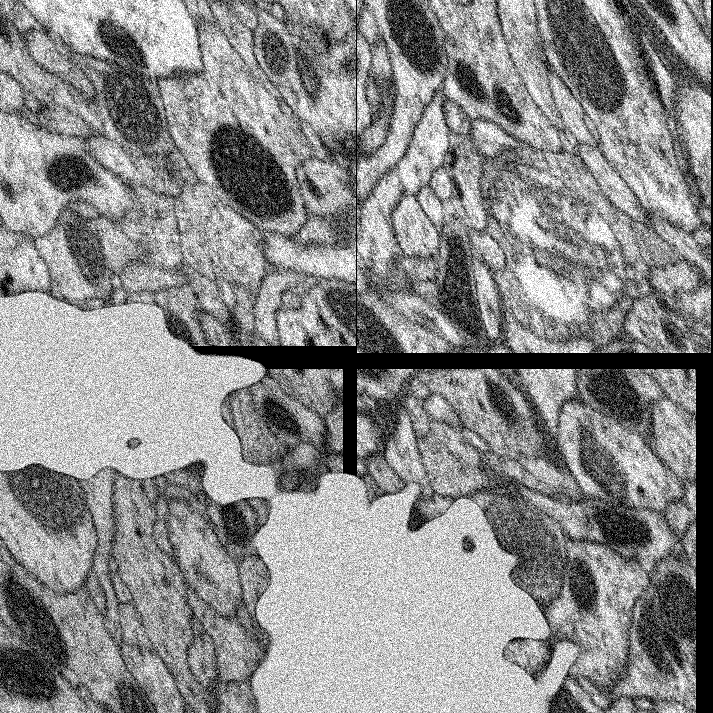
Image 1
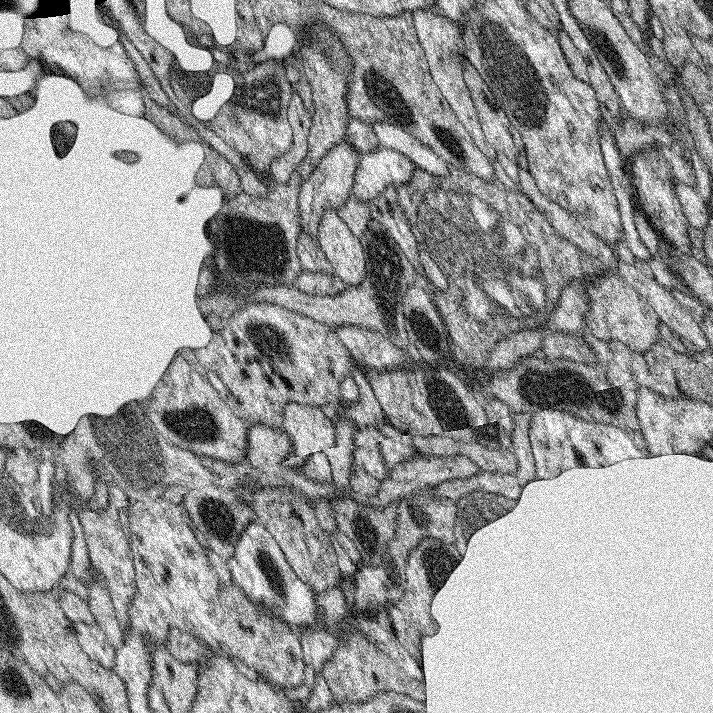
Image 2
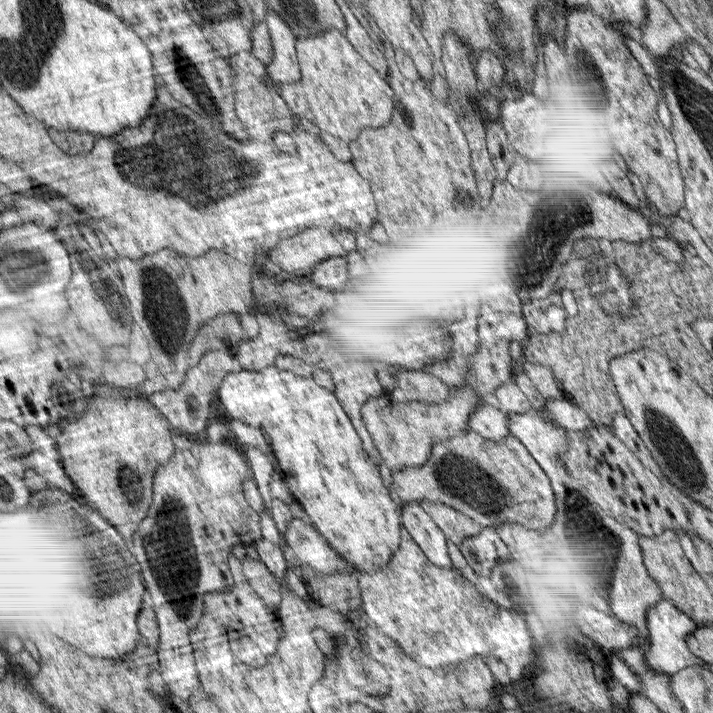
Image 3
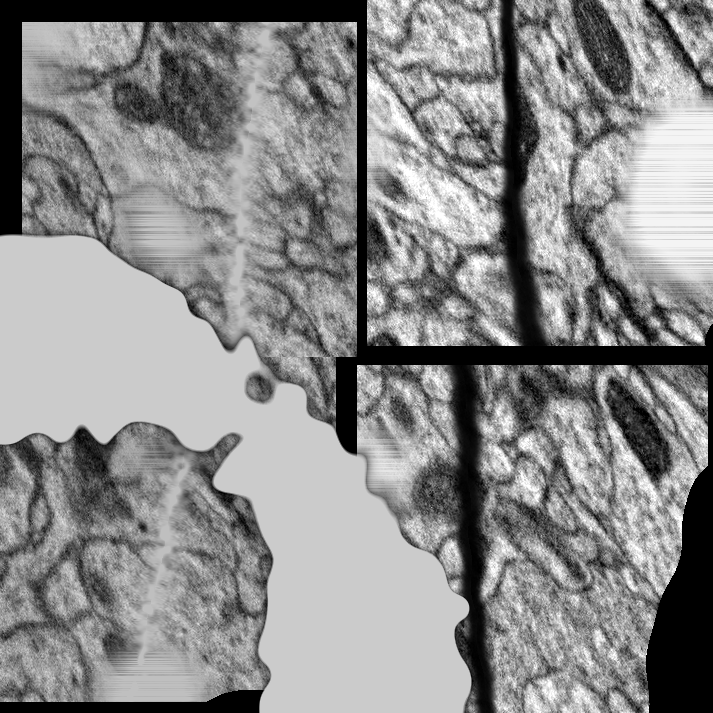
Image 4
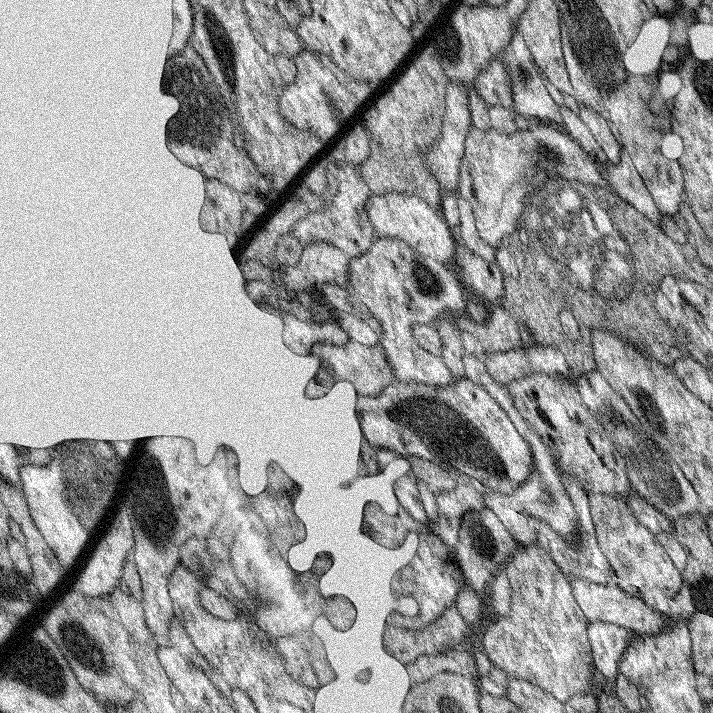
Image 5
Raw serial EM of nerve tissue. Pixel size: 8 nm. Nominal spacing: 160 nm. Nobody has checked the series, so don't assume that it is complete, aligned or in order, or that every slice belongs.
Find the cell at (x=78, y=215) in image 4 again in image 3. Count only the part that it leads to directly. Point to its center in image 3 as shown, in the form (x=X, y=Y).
(x=92, y=312)

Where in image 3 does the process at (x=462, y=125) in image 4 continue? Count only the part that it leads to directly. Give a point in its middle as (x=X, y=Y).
(x=483, y=553)

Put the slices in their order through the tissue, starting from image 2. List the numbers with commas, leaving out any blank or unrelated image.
2, 1, 5, 3, 4

